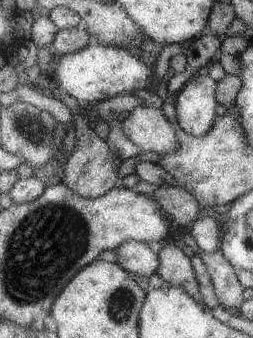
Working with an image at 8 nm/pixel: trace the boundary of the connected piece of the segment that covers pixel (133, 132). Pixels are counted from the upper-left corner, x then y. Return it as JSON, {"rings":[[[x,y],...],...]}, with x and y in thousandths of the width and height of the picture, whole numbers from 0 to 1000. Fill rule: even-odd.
{"rings":[[[557,311],[486,346],[486,391],[561,444],[601,447],[621,459],[700,444],[708,432],[700,393],[636,320]]]}

